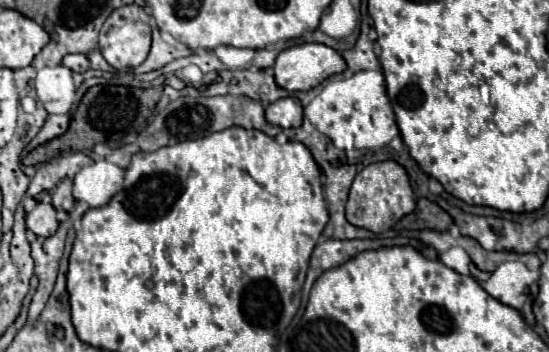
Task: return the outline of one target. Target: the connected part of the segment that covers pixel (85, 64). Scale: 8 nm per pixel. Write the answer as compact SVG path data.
M67 54L63 58L63 64L73 72L87 72L89 70L89 60L83 54Z

